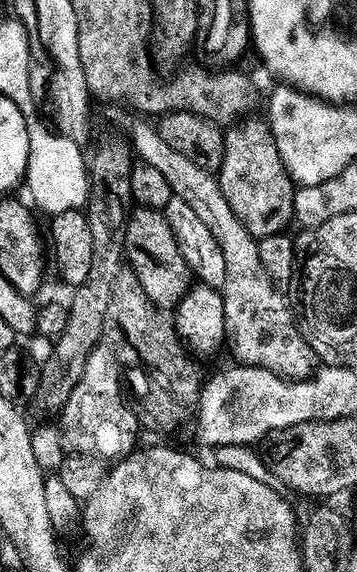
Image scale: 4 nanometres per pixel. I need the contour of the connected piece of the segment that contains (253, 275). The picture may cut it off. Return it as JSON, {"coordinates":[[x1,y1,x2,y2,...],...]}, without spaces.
{"coordinates":[[150,122,135,123,133,131,133,150,143,161,160,170,168,180,173,195,178,196,200,217,200,222,214,232,220,250,224,250,226,267,226,286,221,289,224,300,224,318,227,320,228,352,235,356,243,368,263,368,284,380,309,380,319,367,320,361,312,346,302,337,302,329,296,323,296,312,286,308,286,300,277,292,276,284,265,273,260,262,259,241,232,214,228,198,221,190,214,192,214,204,206,200,210,196,209,188,218,188,215,173,188,162,184,154,176,154,168,142,159,134,157,127]]}

